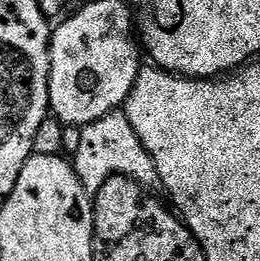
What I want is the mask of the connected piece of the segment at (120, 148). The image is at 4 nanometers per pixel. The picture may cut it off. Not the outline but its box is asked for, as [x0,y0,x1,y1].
[71,110,161,195]

